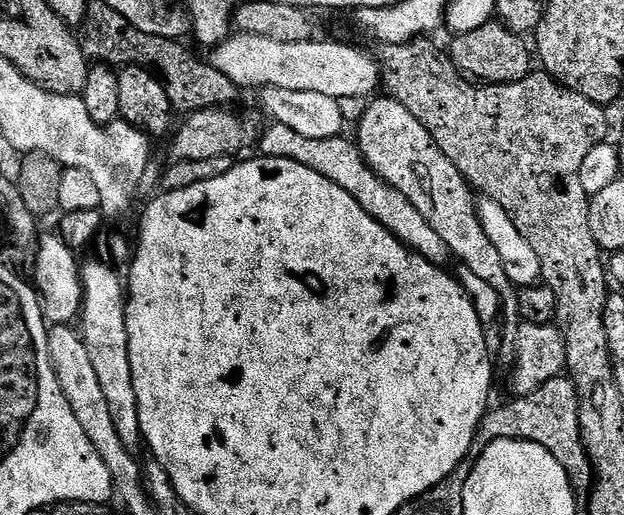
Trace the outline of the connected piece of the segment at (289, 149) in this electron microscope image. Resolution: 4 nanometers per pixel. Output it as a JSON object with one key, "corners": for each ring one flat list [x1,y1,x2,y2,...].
{"corners":[[272,123,269,128,269,131,267,128,263,132,258,144,259,154,263,158,278,157,298,161,298,165,306,165,306,169,322,173,326,181,334,181,338,189,346,189,346,193,350,193,350,197,354,197,354,201,358,201,358,205,362,205,362,209,366,209,366,213,370,213,370,217,374,217,378,225,398,237,398,241,402,241,411,251,418,253,435,267,447,268,448,262,453,262,454,256,446,241,442,241,442,237,438,237,438,233,430,229,426,217,422,217,422,213,418,213,418,209,414,209,414,205,410,205,410,201,406,201,406,197,402,197,398,189,374,174,362,157,359,146,351,138,344,139,340,135,325,139,302,137,302,133,294,133,294,129,286,129,286,125,281,123]]}

